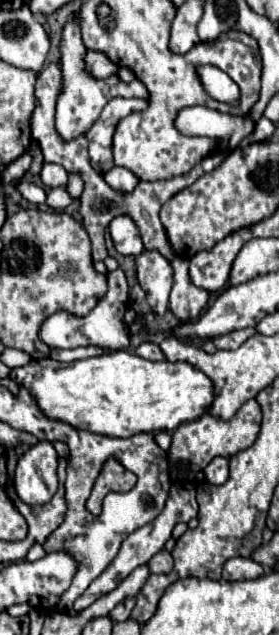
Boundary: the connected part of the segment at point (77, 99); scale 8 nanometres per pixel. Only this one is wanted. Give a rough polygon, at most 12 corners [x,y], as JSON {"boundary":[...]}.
{"boundary":[[77,19],[63,27],[57,133],[87,135],[113,97],[147,99],[139,79],[87,71]]}

